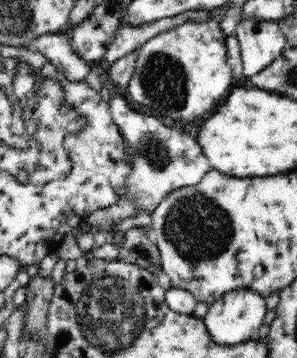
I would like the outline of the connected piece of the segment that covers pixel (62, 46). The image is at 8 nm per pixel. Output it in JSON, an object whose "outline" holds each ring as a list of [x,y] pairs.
{"outline":[[[68,30],[35,39],[33,49],[41,52],[55,69],[59,69],[67,82],[79,84],[86,81],[90,66],[73,51]]]}

